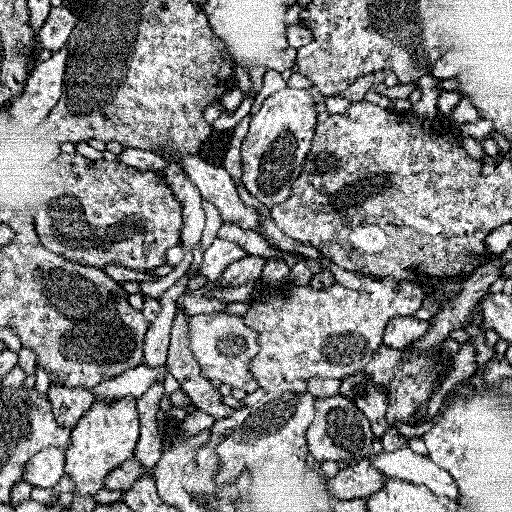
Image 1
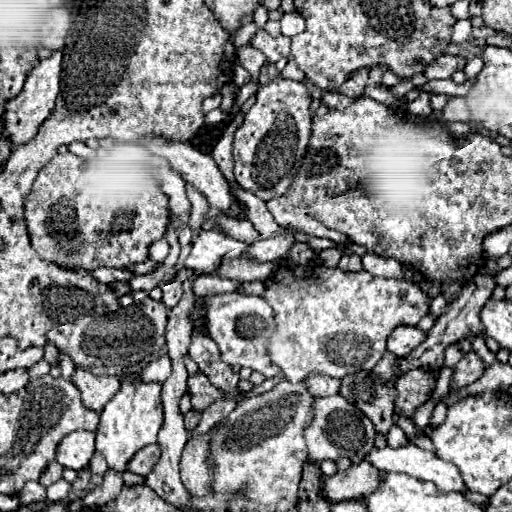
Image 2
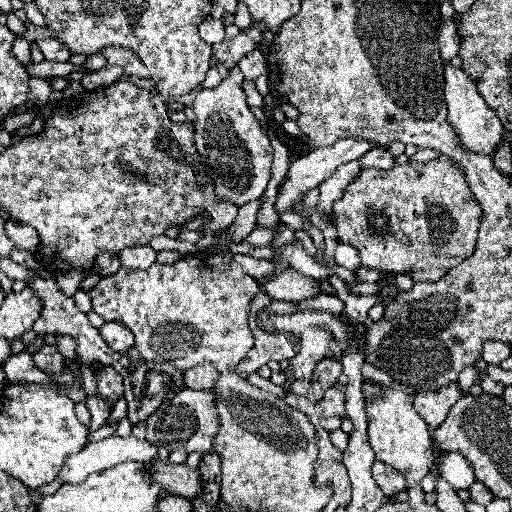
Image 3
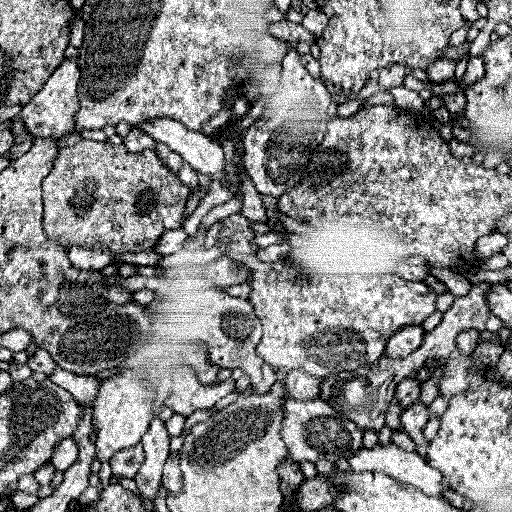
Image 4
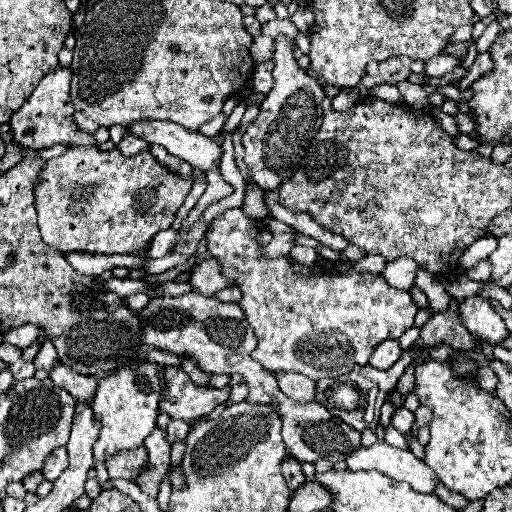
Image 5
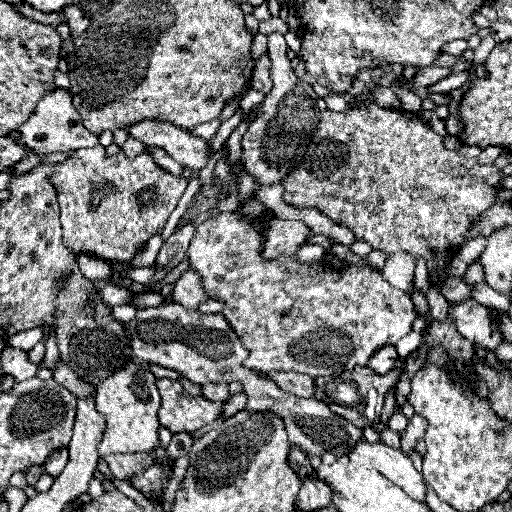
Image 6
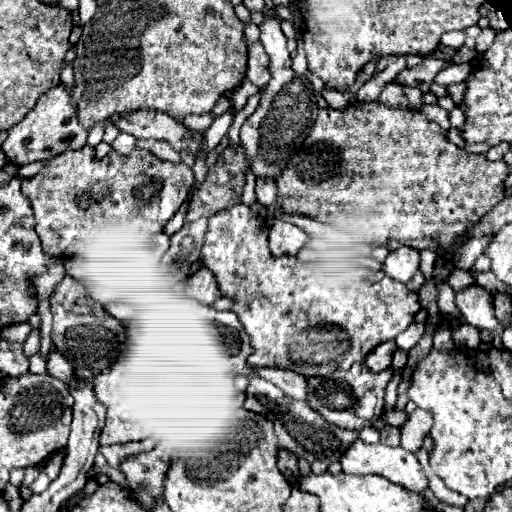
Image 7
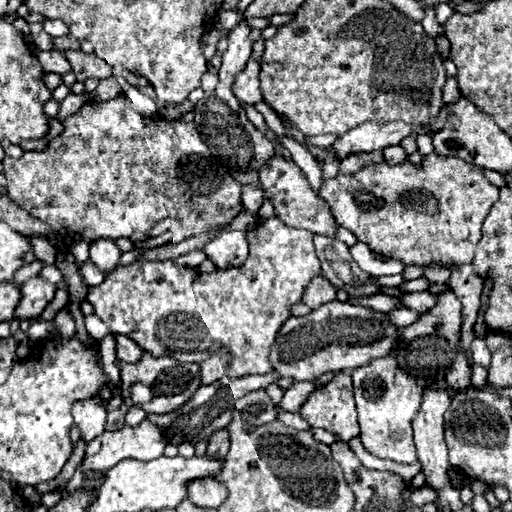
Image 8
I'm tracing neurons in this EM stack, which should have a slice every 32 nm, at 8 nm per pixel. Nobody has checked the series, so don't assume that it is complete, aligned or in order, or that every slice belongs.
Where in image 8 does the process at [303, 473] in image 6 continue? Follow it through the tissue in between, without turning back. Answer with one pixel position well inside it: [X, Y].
[218, 444]

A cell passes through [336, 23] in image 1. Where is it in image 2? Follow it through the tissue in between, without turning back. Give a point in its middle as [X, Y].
[357, 16]

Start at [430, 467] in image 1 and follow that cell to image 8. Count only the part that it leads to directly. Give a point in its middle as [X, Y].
[146, 442]

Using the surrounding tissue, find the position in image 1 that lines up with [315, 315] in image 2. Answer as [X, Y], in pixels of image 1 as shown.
[292, 334]

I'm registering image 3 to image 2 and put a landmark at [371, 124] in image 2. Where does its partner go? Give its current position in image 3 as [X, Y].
[121, 105]

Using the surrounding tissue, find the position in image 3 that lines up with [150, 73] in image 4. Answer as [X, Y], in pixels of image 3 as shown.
[366, 93]

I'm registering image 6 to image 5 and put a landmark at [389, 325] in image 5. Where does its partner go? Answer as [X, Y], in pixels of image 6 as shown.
[389, 328]

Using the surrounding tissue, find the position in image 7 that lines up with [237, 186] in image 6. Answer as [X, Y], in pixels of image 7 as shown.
[240, 182]

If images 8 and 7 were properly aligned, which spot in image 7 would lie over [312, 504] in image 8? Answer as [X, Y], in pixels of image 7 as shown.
[206, 487]

